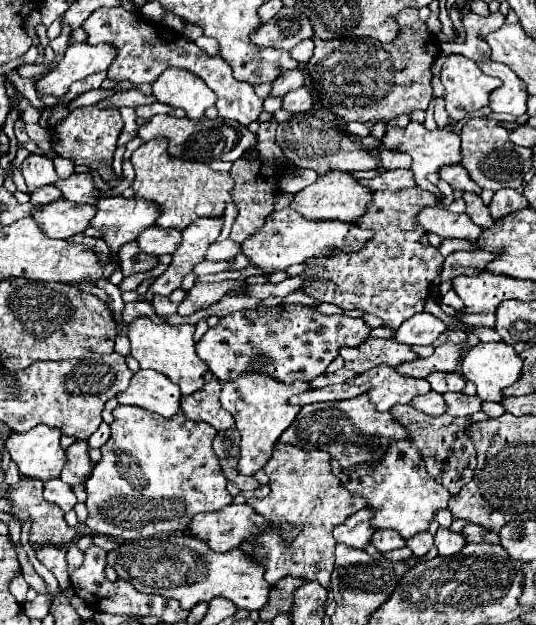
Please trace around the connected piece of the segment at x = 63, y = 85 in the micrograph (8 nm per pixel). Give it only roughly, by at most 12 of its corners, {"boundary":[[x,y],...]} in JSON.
{"boundary":[[73,43],[57,69],[37,81],[61,97],[73,81],[109,69],[113,45]]}

